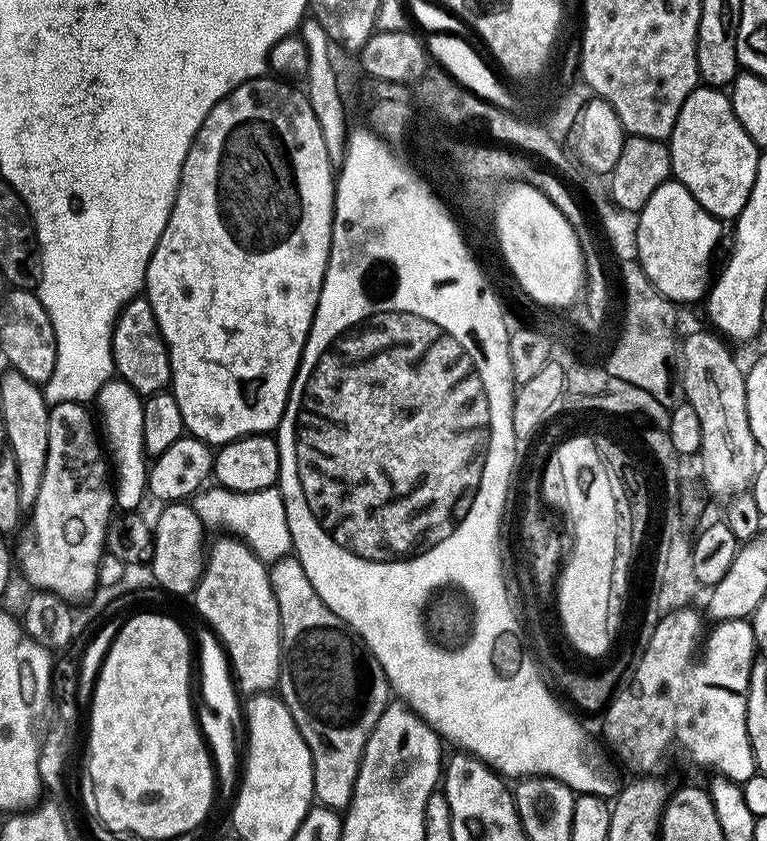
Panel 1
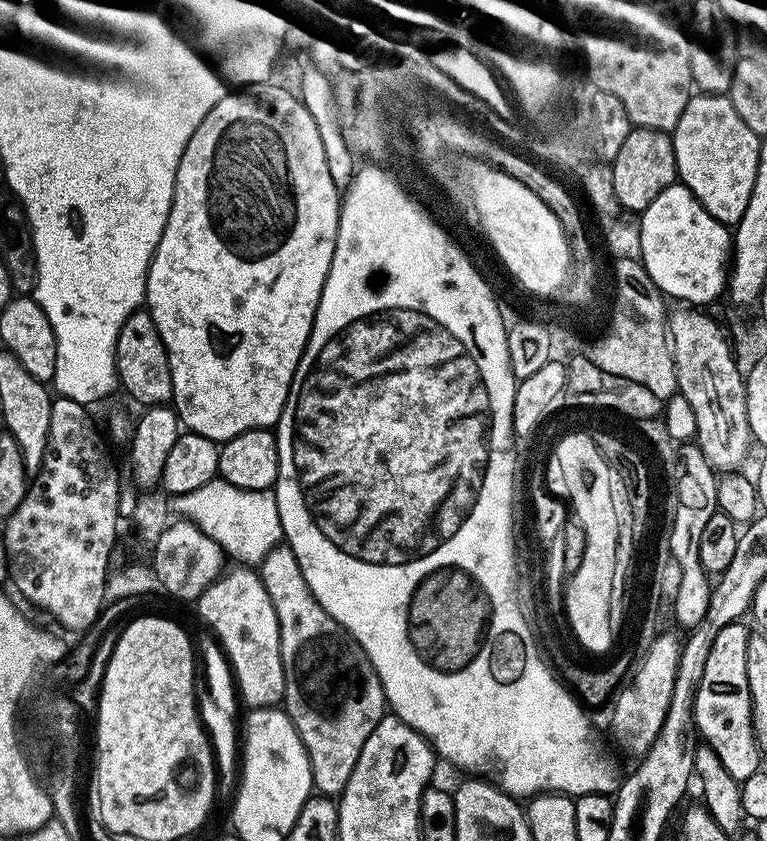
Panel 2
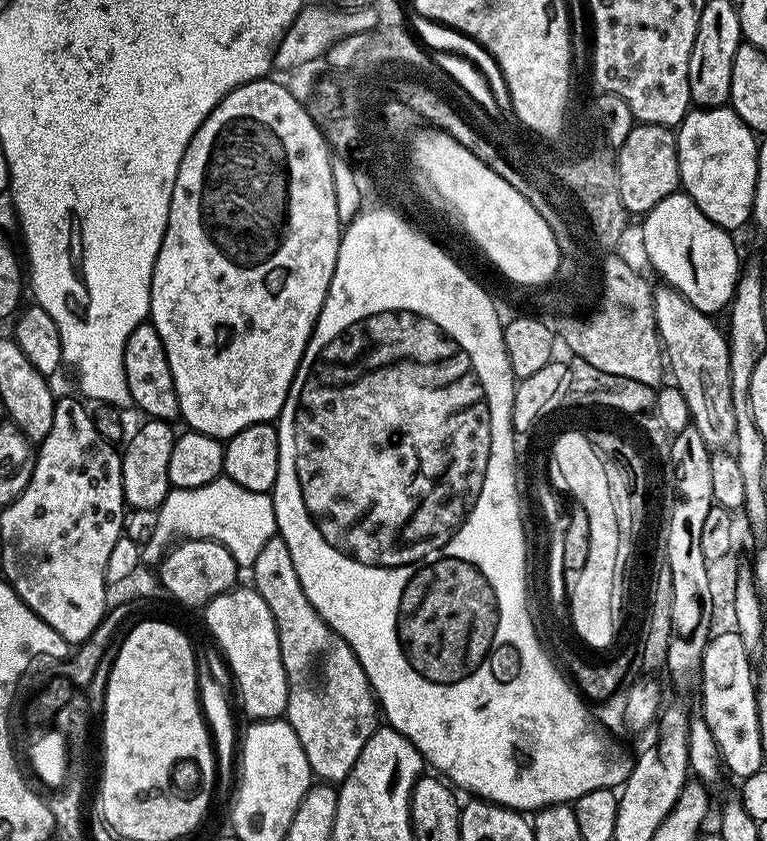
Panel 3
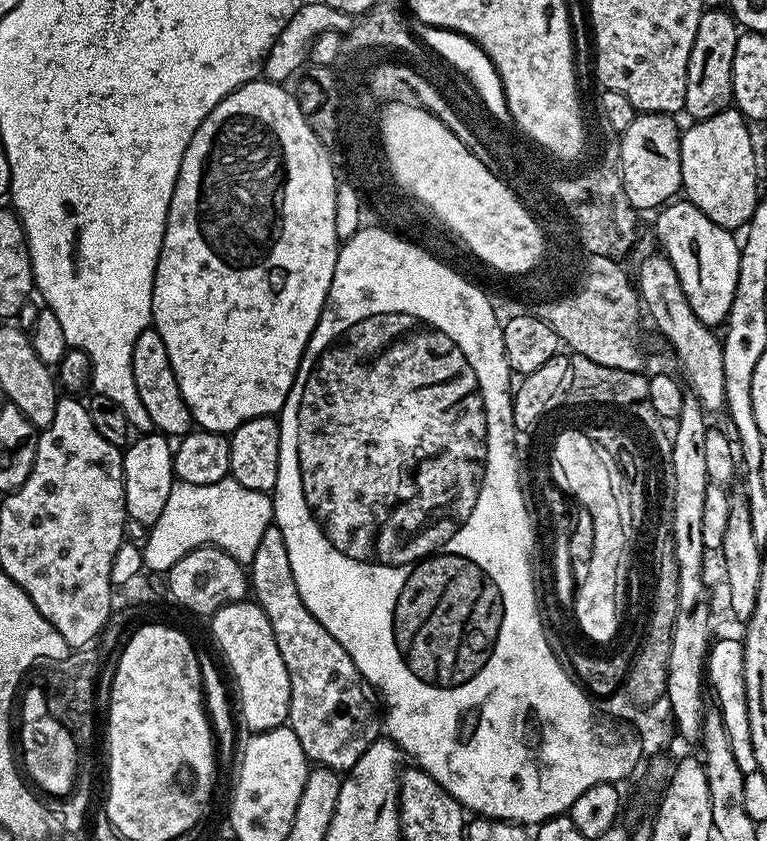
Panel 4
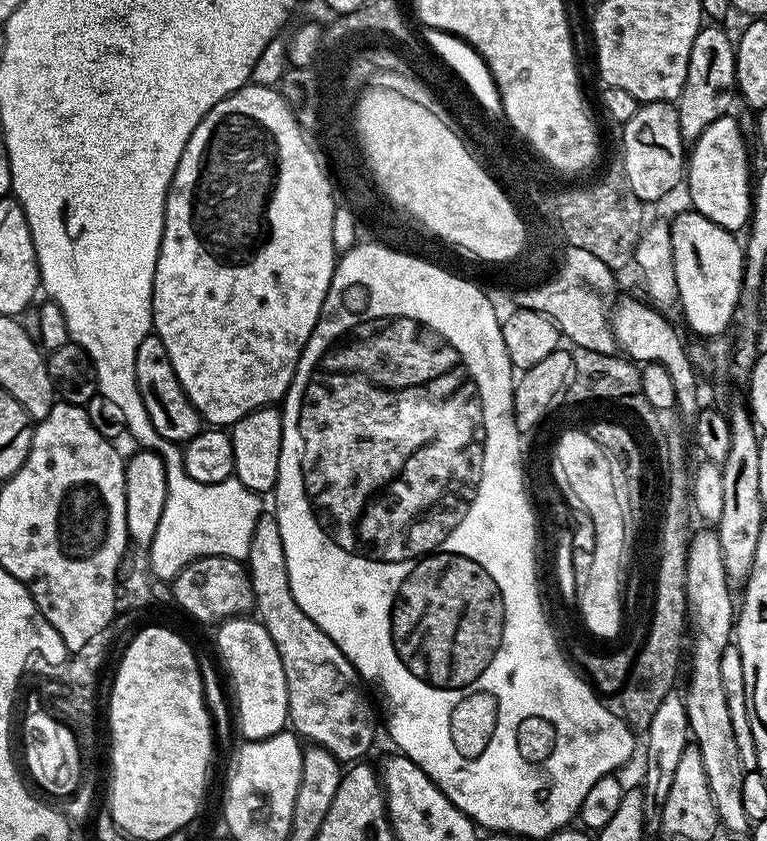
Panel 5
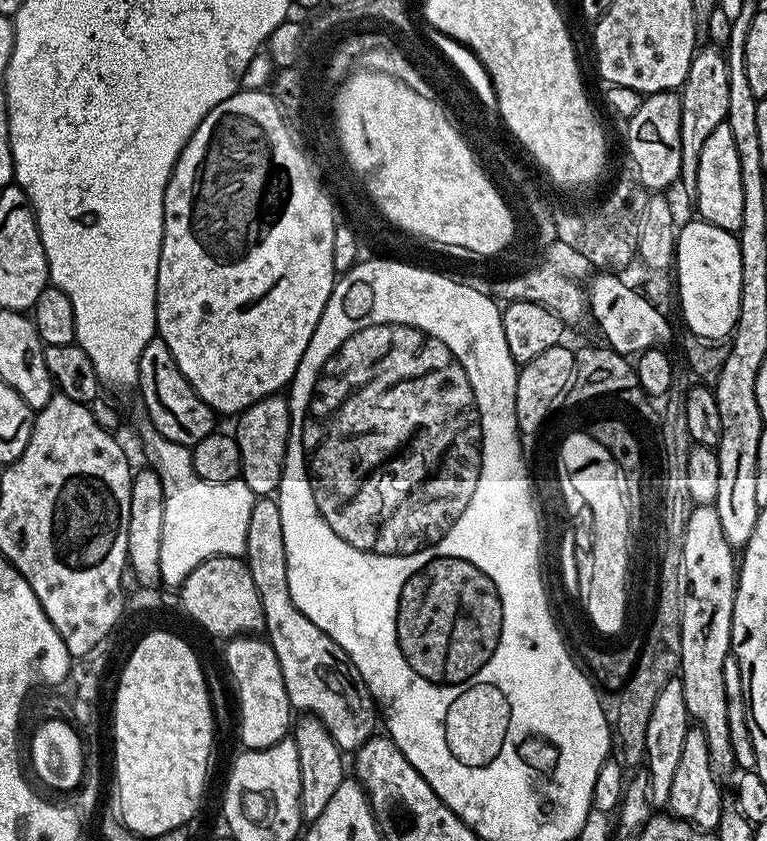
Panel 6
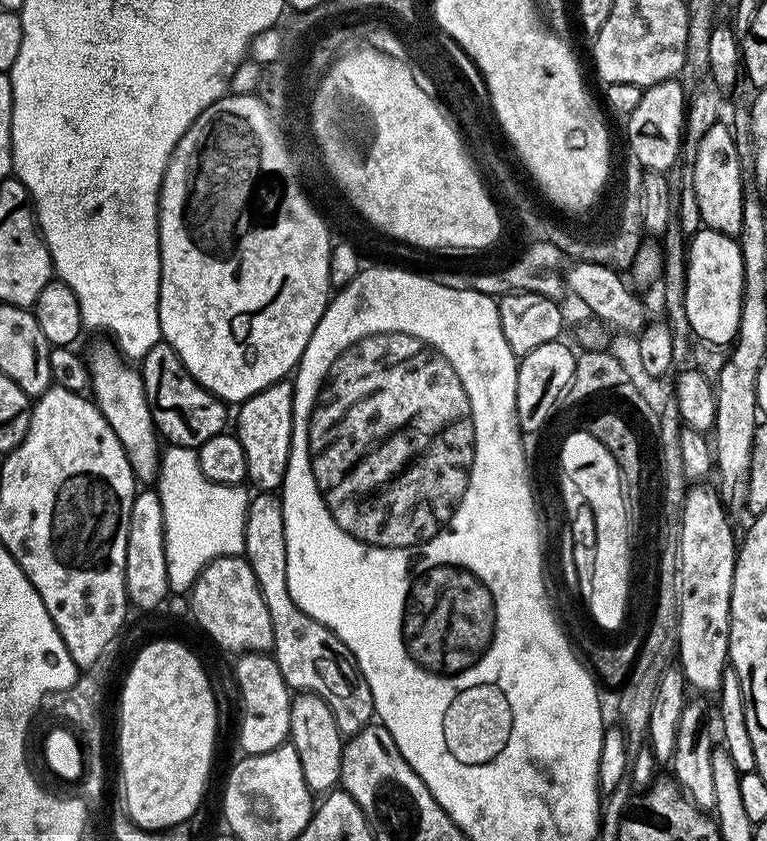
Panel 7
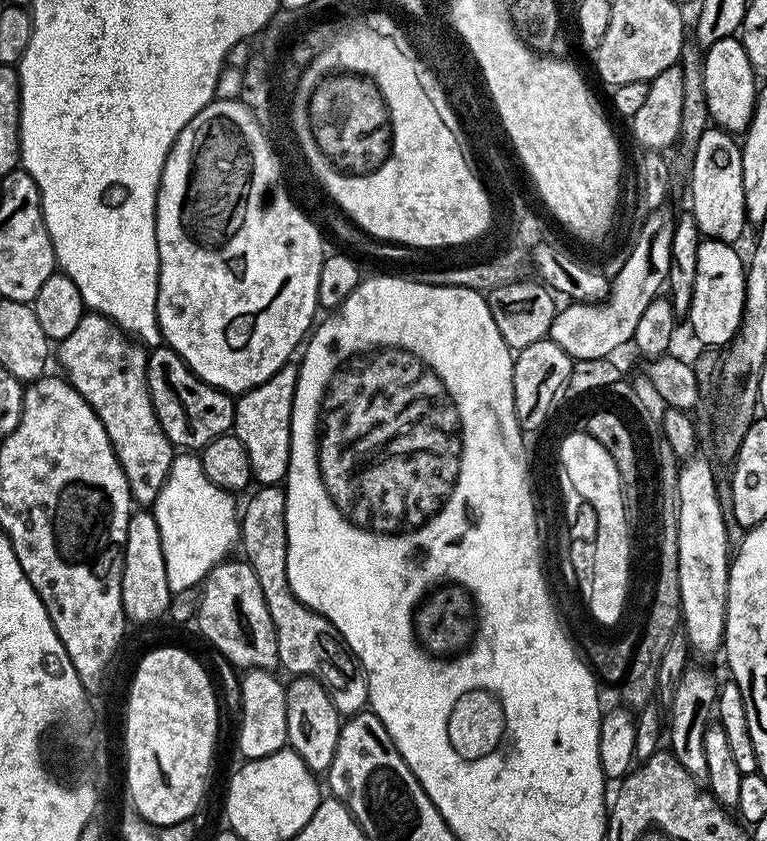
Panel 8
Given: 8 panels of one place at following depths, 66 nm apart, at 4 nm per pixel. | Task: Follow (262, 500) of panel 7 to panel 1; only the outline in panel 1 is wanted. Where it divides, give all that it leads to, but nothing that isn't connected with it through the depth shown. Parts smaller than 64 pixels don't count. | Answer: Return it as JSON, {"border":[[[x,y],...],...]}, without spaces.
{"border":[[[289,554],[271,564],[268,568],[268,577],[270,590],[274,590],[274,602],[278,602],[280,619],[278,695],[290,710],[294,726],[298,726],[298,734],[302,734],[310,750],[315,803],[343,813],[352,801],[354,782],[362,766],[362,754],[366,750],[366,742],[374,726],[378,726],[382,710],[386,710],[386,706],[390,703],[388,679],[382,666],[372,657],[372,651],[364,645],[363,640],[357,637],[342,617],[334,614],[330,606],[326,606],[326,602],[322,602],[322,598],[318,598],[318,590],[314,590],[310,578],[306,578],[306,570],[302,570],[302,562],[297,556]]]}

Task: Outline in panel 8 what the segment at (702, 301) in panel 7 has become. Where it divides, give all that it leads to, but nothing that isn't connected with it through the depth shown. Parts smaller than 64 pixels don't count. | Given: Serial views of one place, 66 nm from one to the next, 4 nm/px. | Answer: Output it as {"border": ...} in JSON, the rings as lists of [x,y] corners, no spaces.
{"border":[[[701,239],[697,247],[697,273],[694,274],[692,301],[686,320],[692,324],[694,334],[704,346],[732,343],[736,331],[740,329],[740,319],[744,309],[744,274],[746,260],[736,253],[733,245],[721,240]]]}

